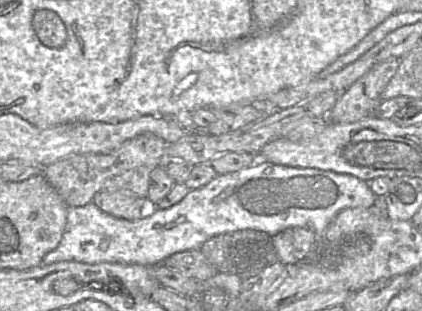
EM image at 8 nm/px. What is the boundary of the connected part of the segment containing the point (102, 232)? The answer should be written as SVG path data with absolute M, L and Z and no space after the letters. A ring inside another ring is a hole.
M257 160L247 168L217 175L203 187L190 190L177 204L167 209L155 208L146 216L134 221L111 216L98 208L94 202L84 206L68 207L62 239L56 249L44 256L42 263L50 265L60 261L77 261L88 264L109 262L153 266L162 264L175 253L199 250L204 242L214 236L245 229L263 231L273 237L287 228L306 227L311 229L318 239L342 210L368 208L374 205L376 199L368 182L349 174L315 168L288 167Z

